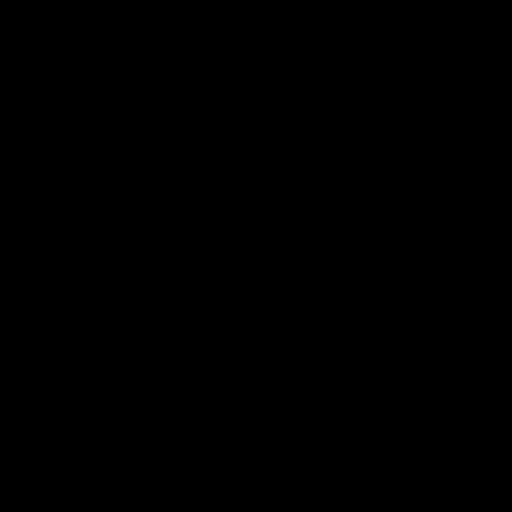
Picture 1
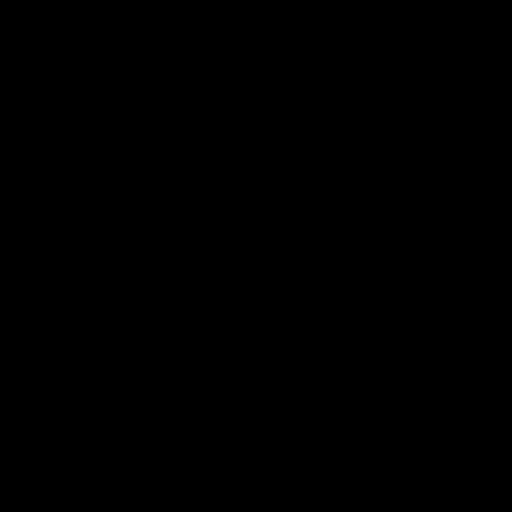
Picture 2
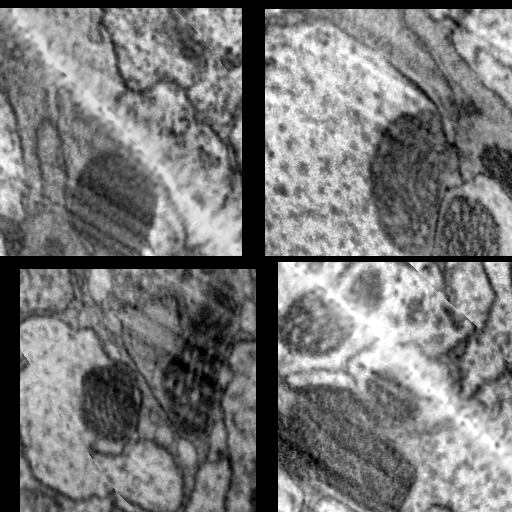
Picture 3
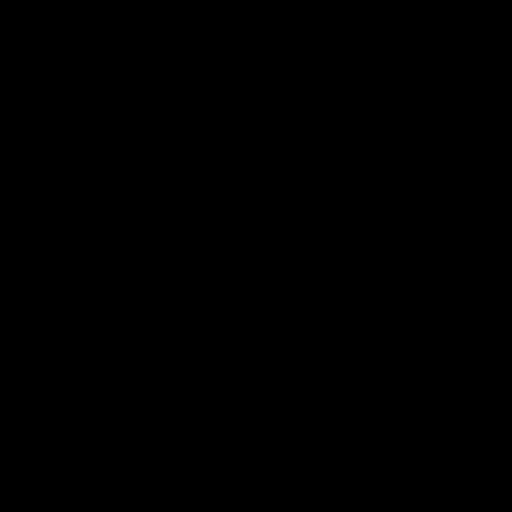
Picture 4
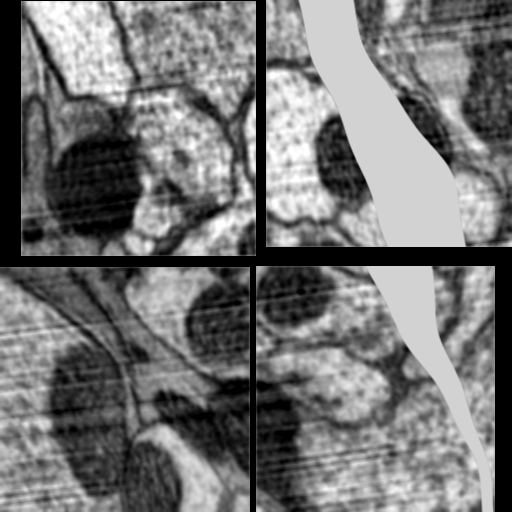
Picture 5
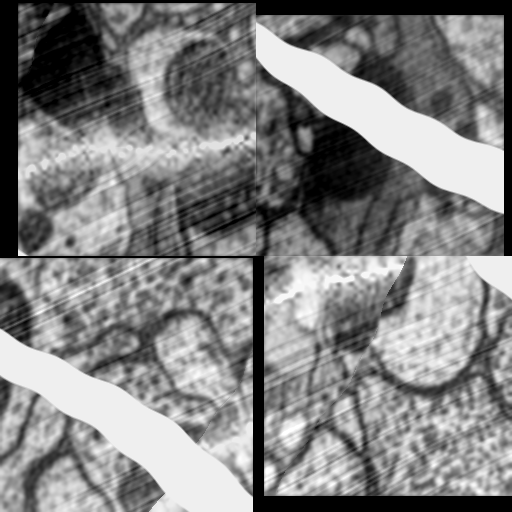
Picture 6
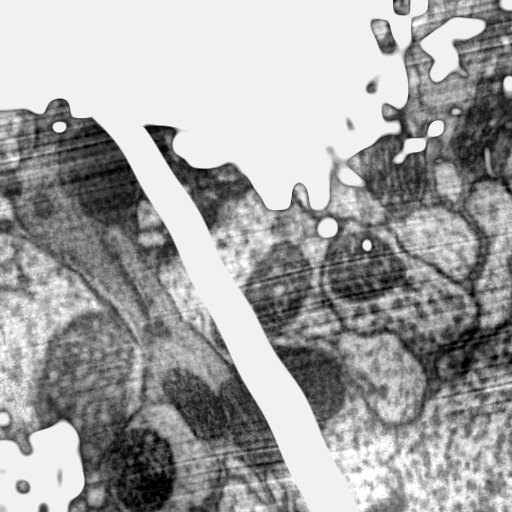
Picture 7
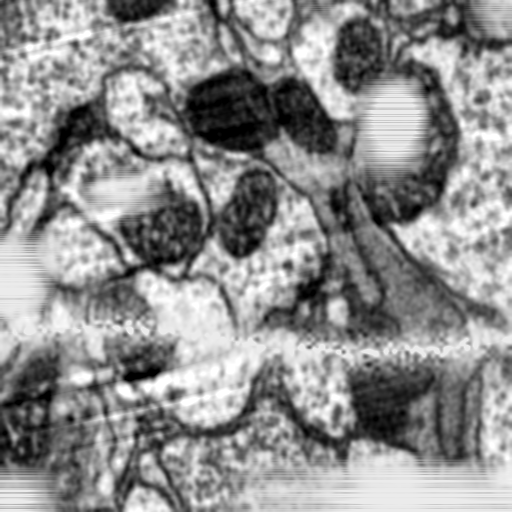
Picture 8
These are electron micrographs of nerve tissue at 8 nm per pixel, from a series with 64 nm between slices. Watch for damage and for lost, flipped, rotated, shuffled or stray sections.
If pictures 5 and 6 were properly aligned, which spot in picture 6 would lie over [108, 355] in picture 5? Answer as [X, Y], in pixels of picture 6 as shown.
[178, 202]

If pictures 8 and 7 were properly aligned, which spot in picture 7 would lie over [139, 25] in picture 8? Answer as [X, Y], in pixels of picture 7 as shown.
[388, 472]

